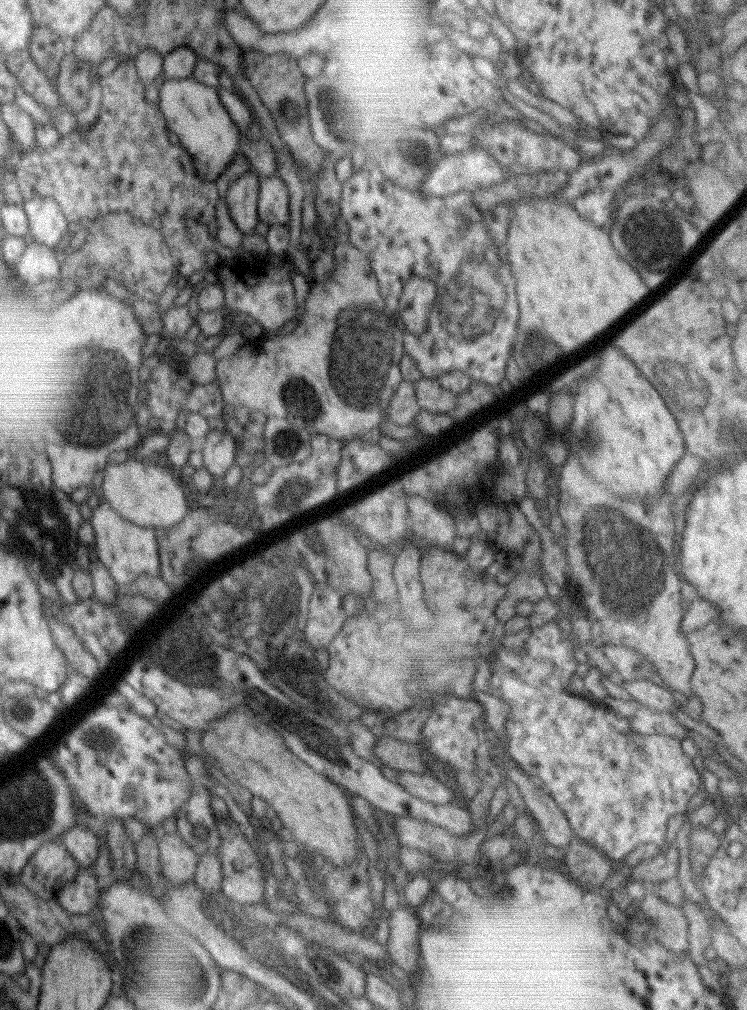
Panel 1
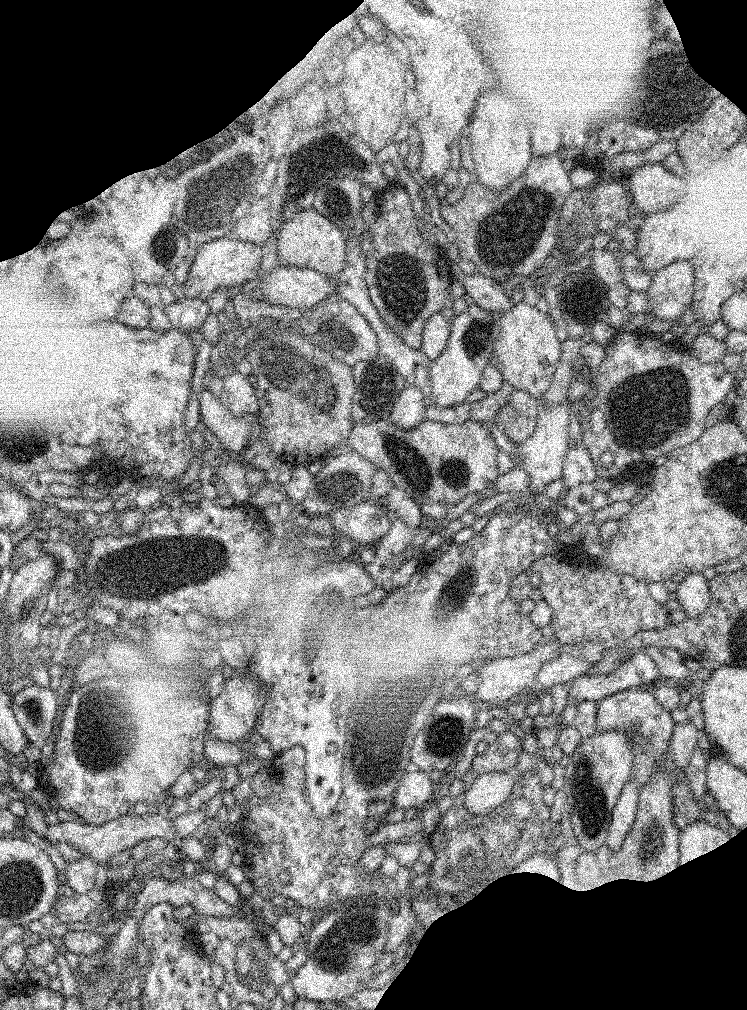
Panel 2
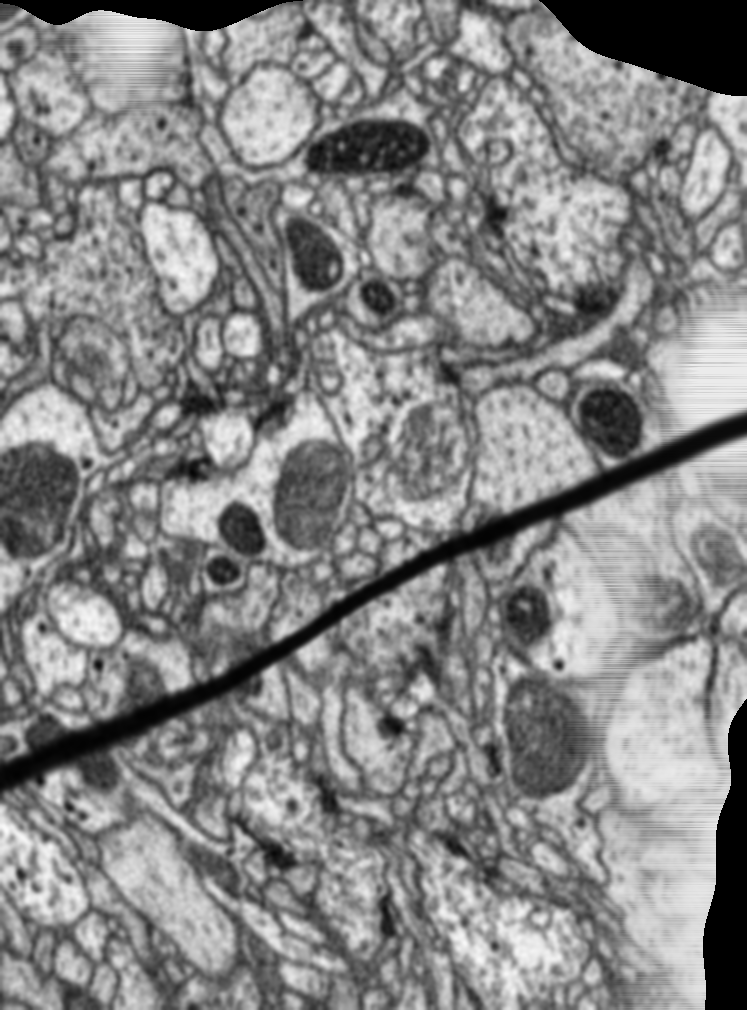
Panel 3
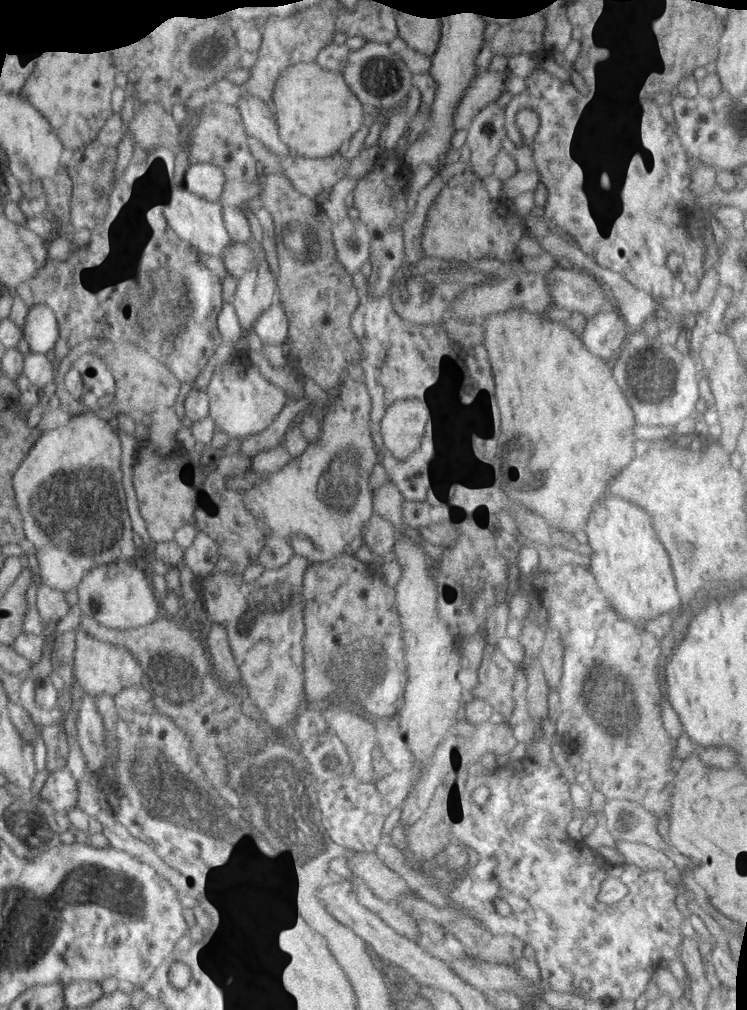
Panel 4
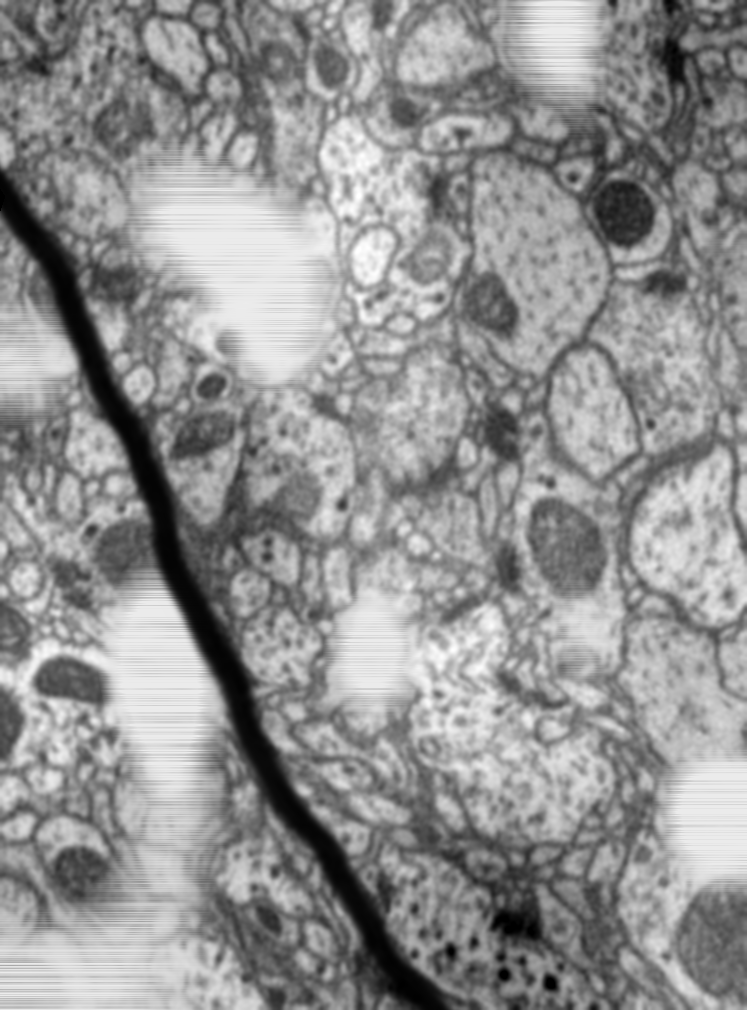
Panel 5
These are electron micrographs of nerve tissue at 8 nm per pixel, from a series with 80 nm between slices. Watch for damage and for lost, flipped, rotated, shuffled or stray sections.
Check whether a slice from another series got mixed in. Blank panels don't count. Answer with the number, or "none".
2

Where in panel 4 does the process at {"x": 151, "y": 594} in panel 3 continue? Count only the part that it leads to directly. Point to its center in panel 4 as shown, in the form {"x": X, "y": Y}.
{"x": 201, "y": 558}

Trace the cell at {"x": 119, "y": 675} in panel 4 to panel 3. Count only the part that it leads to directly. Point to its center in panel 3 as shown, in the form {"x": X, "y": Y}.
{"x": 50, "y": 659}

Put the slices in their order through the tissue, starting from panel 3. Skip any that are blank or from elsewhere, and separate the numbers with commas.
3, 1, 5, 4

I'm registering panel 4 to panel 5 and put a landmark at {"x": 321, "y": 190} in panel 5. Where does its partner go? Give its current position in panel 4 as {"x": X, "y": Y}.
{"x": 351, "y": 364}

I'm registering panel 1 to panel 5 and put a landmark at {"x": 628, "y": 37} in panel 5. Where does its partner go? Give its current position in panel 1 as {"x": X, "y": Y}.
{"x": 635, "y": 61}

